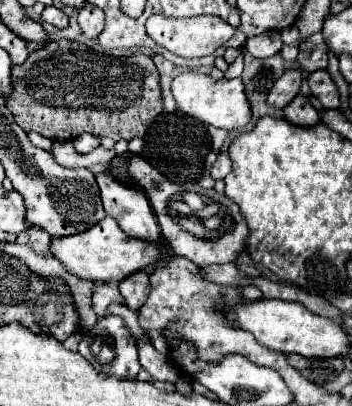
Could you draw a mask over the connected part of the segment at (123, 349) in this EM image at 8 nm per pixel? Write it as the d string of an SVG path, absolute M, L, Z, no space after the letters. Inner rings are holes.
M106 316L106 318L102 318L100 322L96 322L94 328L84 334L78 350L80 350L98 370L110 372L110 374L114 374L114 376L118 376L118 378L136 378L136 374L138 374L140 368L142 368L140 362L138 362L138 340L136 340L134 334L124 326L124 322L122 322L120 316ZM92 332L94 332L94 336L102 336L102 338L104 338L104 334L110 336L110 340L112 340L110 344L112 344L112 348L114 348L114 352L116 352L116 358L114 358L110 364L100 366L100 364L96 362L96 358L92 358L92 354L88 352L88 346L86 346L86 344L88 344Z

